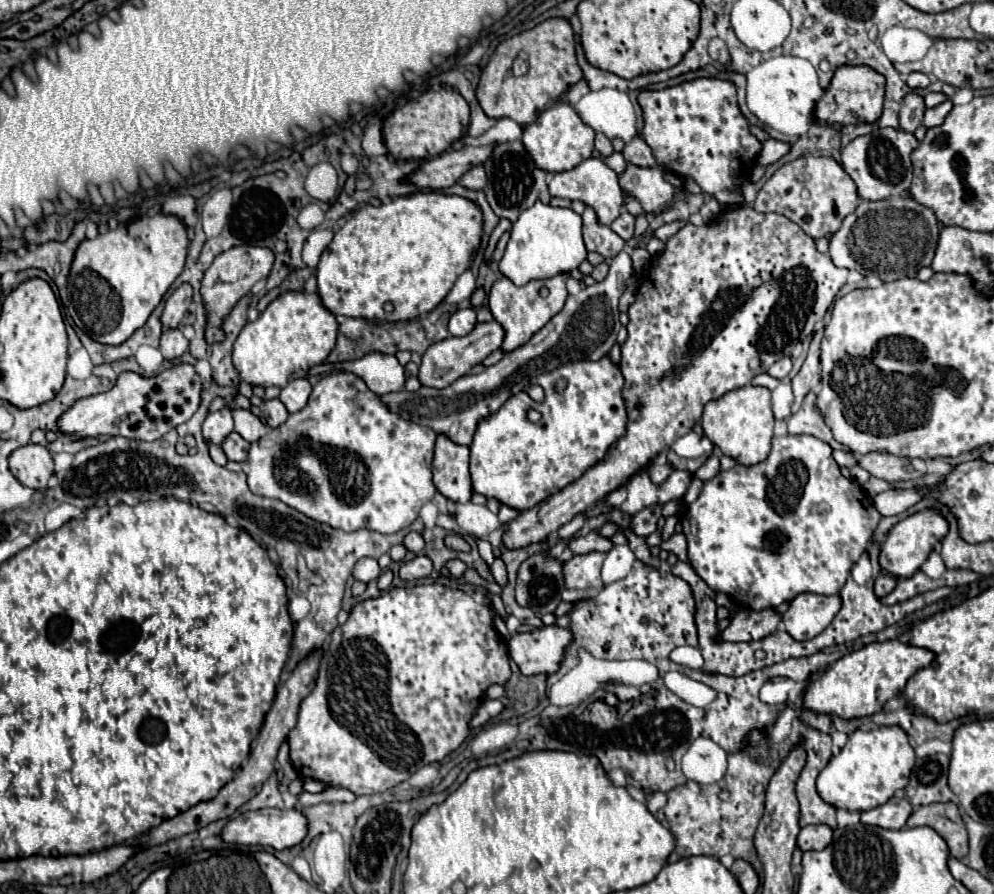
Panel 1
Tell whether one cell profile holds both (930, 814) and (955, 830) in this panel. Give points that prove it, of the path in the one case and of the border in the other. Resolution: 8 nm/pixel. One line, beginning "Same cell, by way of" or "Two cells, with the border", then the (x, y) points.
Same cell, by way of (946, 830)

